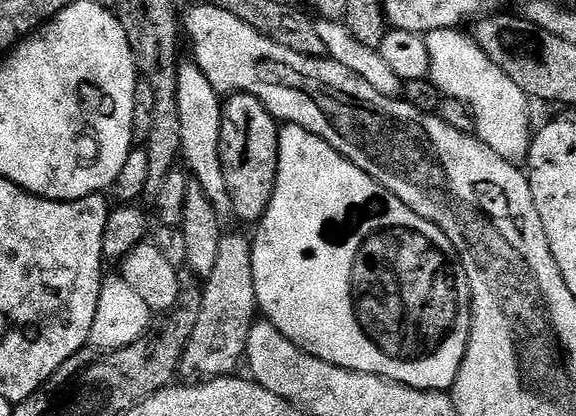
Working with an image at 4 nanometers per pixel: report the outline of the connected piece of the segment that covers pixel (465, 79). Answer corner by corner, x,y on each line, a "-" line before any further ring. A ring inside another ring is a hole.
442,28
426,33
425,39
431,63
429,79
446,99
460,100
470,106
475,115
474,135
485,146
501,154
501,158
512,162
526,161
533,139
533,128
530,128
532,105
521,86
487,57
474,35
467,33
466,36
459,28

